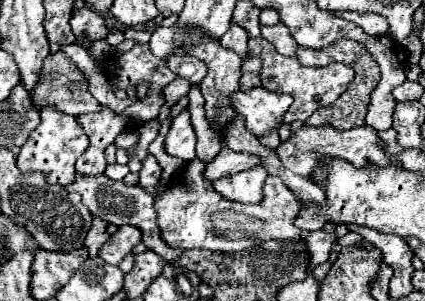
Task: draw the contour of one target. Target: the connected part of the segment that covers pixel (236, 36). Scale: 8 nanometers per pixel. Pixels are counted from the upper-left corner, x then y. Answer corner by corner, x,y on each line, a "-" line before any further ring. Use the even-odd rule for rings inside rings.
232,22
230,30
220,38
220,44
224,48
234,50
240,58
248,58
246,56
246,42
248,42
248,32
242,26
238,26
236,22

